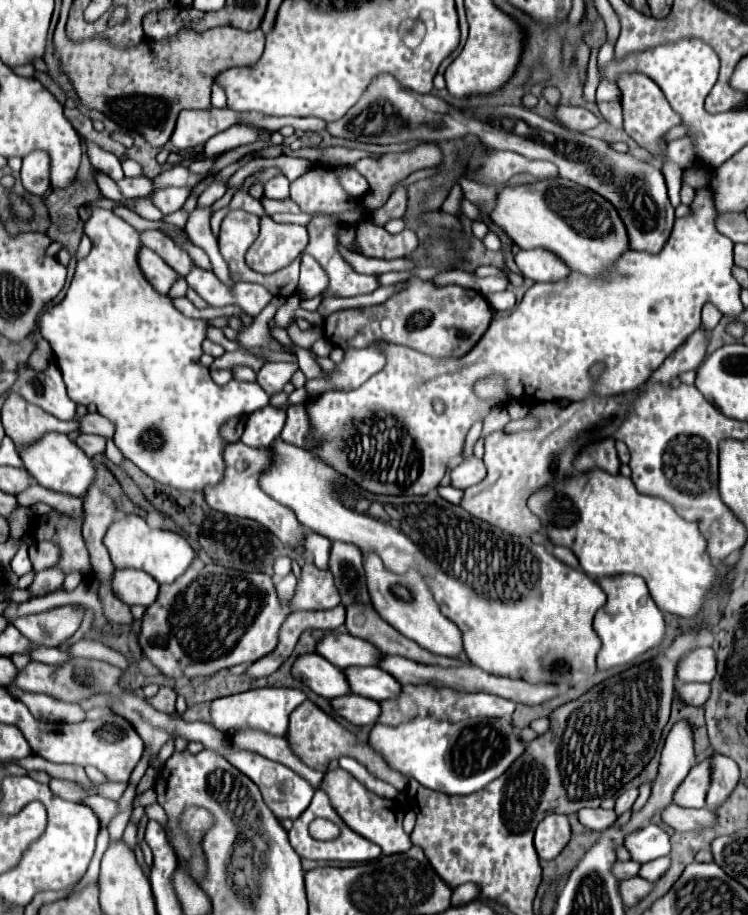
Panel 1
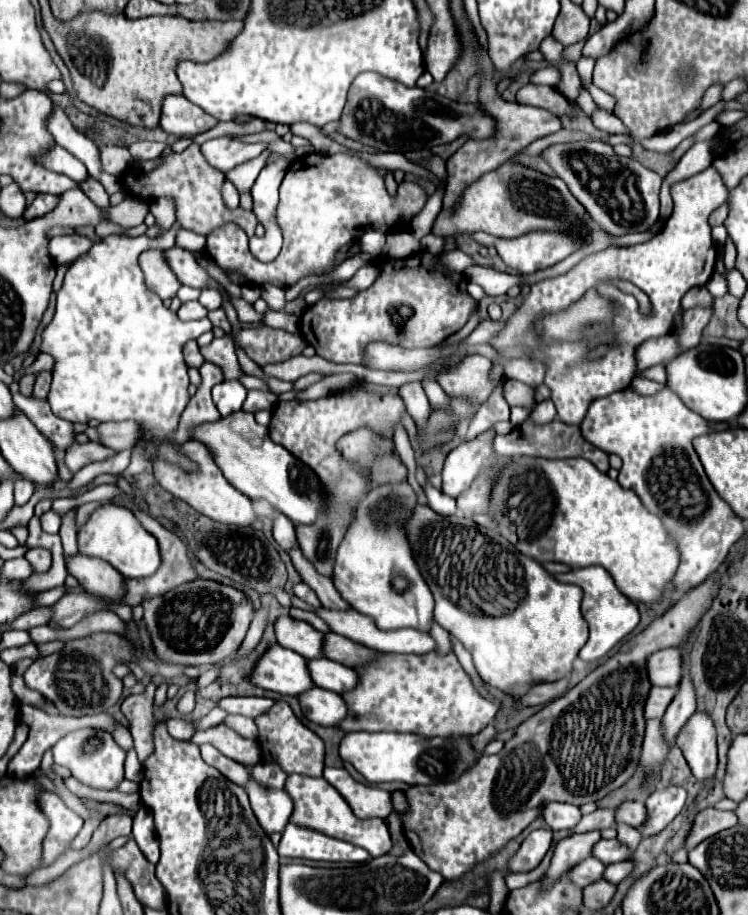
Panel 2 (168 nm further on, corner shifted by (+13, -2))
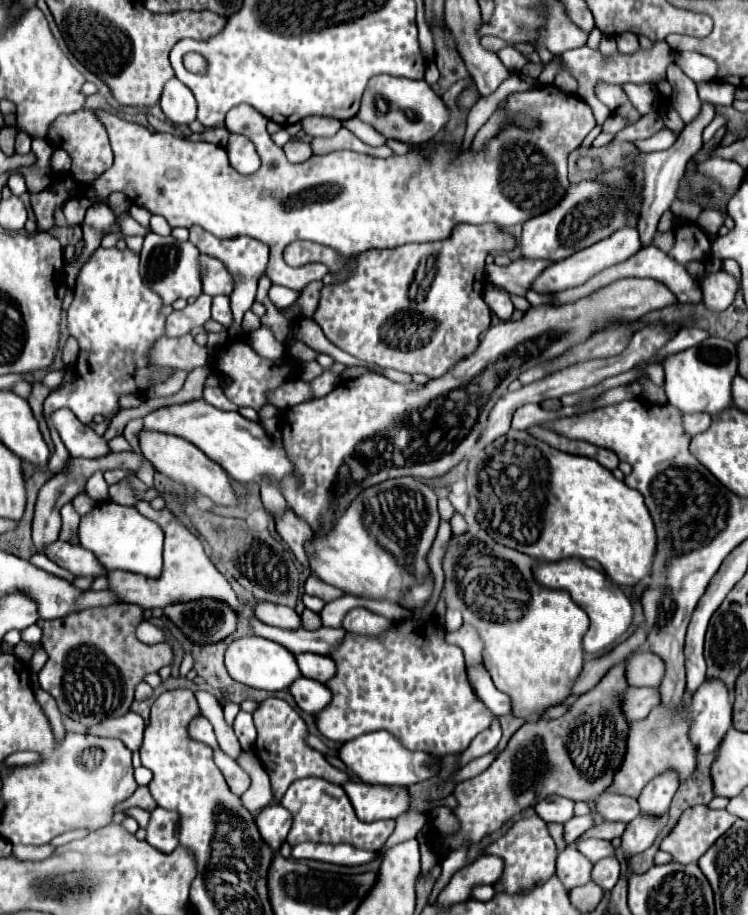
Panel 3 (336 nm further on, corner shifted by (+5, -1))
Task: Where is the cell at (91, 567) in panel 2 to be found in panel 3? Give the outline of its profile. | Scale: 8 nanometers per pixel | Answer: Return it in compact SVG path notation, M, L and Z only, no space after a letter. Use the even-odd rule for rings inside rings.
M55 540L53 544L45 546L43 554L49 560L53 560L57 566L73 572L75 576L101 576L101 574L105 574L103 566L99 566L99 562L95 562L95 556L89 550L73 546L63 540Z

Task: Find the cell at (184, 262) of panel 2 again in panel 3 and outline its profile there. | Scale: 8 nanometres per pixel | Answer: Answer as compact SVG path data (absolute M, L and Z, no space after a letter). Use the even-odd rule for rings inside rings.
M201 256L201 270L203 270L203 292L209 296L225 294L229 296L235 288L235 278L229 274L223 262L211 256Z

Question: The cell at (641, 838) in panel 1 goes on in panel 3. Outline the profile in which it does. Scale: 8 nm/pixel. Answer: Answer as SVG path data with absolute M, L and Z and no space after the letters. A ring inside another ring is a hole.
M581 838L581 840L575 844L575 848L577 848L585 858L589 858L591 862L597 862L597 860L601 860L601 858L605 858L605 856L613 856L613 854L615 854L611 842L599 840L599 838Z

